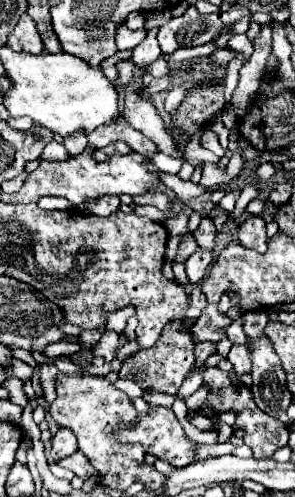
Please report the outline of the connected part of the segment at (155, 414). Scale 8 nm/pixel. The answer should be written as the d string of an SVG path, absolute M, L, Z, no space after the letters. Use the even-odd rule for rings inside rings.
M149 406L149 412L139 412L137 414L137 424L131 430L121 430L115 436L117 442L121 444L141 444L145 454L153 454L159 460L165 460L175 466L187 466L195 460L195 448L197 444L193 440L189 440L189 436L185 434L181 422L175 418L171 408L163 408L163 406Z

